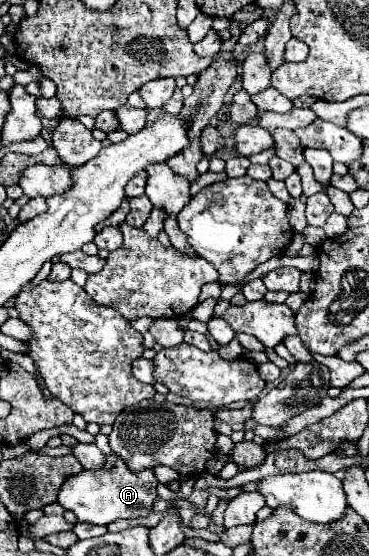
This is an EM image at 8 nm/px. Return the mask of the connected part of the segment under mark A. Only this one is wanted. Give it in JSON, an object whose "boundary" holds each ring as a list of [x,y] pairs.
{"boundary":[[[106,456],[106,464],[100,472],[82,470],[80,474],[70,476],[58,492],[58,504],[74,512],[78,522],[108,526],[120,518],[148,516],[154,510],[156,486],[158,486],[158,480],[152,470],[130,472],[118,456]]]}

